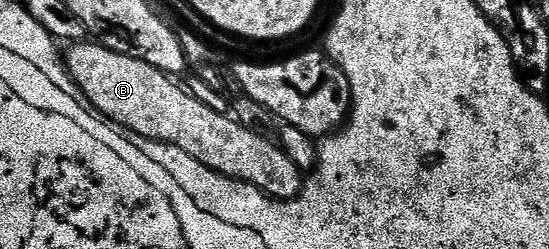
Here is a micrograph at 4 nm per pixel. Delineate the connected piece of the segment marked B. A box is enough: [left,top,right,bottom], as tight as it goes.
[66,42,305,199]

